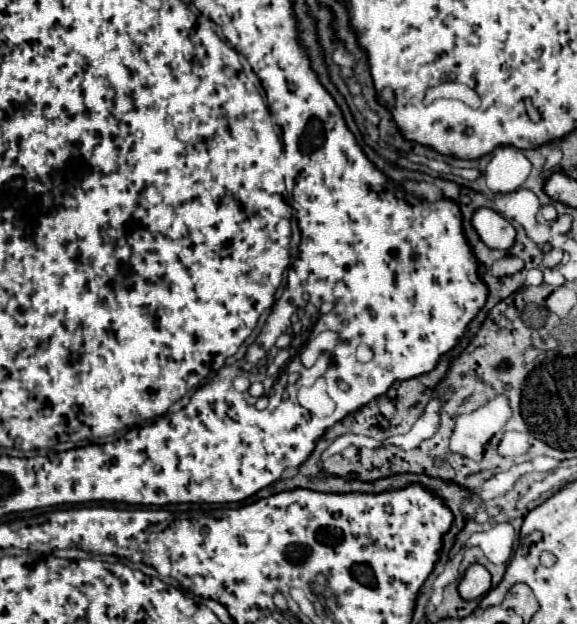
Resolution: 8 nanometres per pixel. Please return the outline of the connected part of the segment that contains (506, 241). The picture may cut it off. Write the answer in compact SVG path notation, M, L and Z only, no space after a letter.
M478 208L472 214L470 224L474 226L480 240L492 250L510 250L510 246L514 244L516 230L502 214L490 208Z

